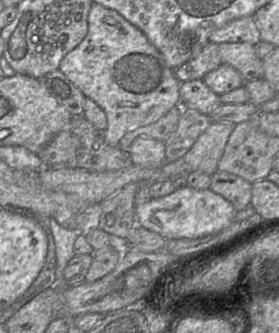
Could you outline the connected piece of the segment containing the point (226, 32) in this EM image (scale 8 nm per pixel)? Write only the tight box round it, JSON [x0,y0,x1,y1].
[209,17,260,45]

